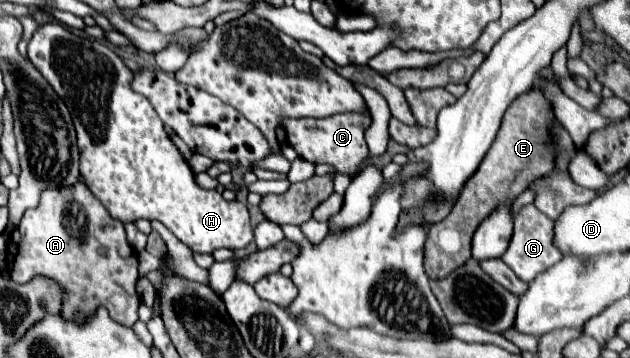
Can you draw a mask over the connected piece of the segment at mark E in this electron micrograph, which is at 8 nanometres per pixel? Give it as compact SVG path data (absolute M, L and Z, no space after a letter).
M538 86L520 94L506 110L498 136L486 152L478 170L464 184L452 212L438 224L430 226L426 240L424 266L430 278L444 278L448 272L464 264L470 254L470 240L478 224L502 202L522 194L528 184L554 170L554 146L550 138L550 124L556 120L552 104Z

